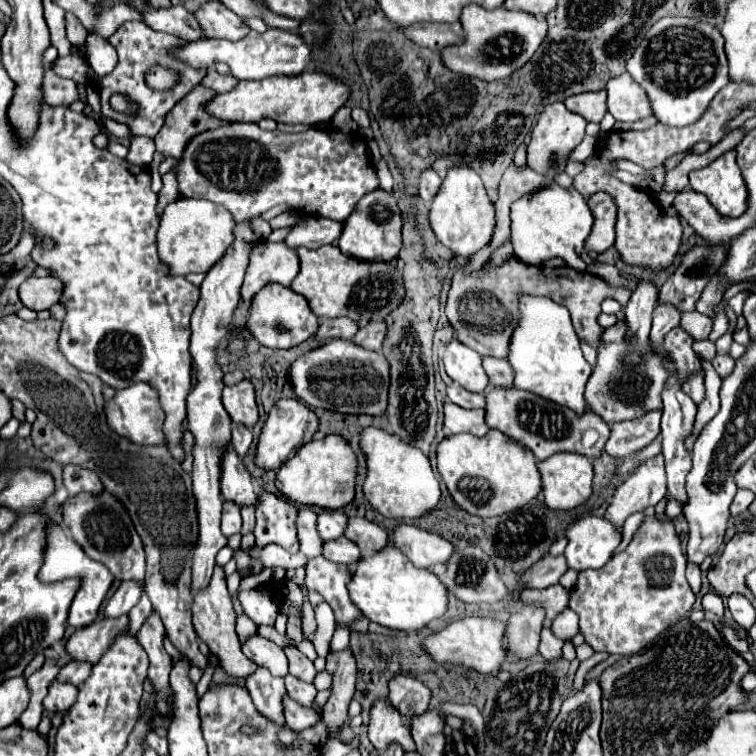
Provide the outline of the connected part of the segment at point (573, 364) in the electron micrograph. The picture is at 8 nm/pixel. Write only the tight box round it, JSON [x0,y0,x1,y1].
[507,296,593,416]

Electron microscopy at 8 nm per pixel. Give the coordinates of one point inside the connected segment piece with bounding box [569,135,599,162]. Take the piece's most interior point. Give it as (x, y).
(588, 145)

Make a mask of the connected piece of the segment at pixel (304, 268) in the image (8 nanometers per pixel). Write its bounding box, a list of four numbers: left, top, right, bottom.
[291,244,405,324]

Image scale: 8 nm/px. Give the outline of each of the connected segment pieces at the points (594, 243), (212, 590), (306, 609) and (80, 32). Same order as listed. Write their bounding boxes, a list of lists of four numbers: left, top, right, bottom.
[[585,192,617,252],[193,566,257,680],[300,586,317,640],[65,12,88,45]]

